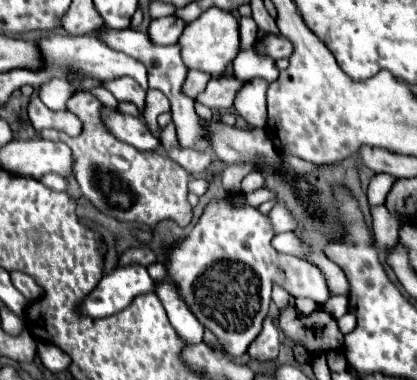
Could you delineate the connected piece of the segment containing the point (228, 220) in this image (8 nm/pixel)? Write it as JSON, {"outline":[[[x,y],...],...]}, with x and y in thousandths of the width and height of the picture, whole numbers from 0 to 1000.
{"outline":[[[523,521],[499,532],[451,632],[403,653],[396,700],[427,742],[441,789],[470,837],[518,879],[537,926],[556,937],[585,932],[624,879],[657,747],[705,784],[743,784],[763,800],[787,789],[767,711],[705,674],[667,668],[652,626],[652,584],[619,547],[566,542],[552,521]]]}

